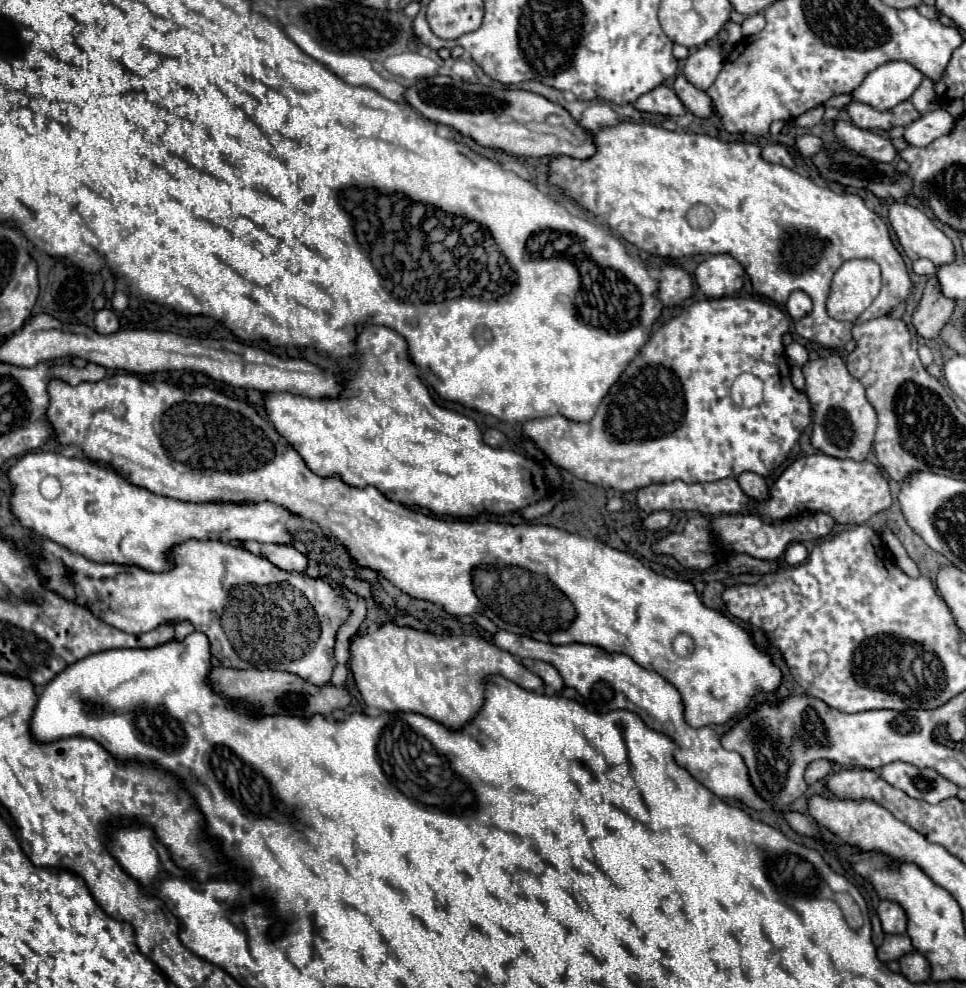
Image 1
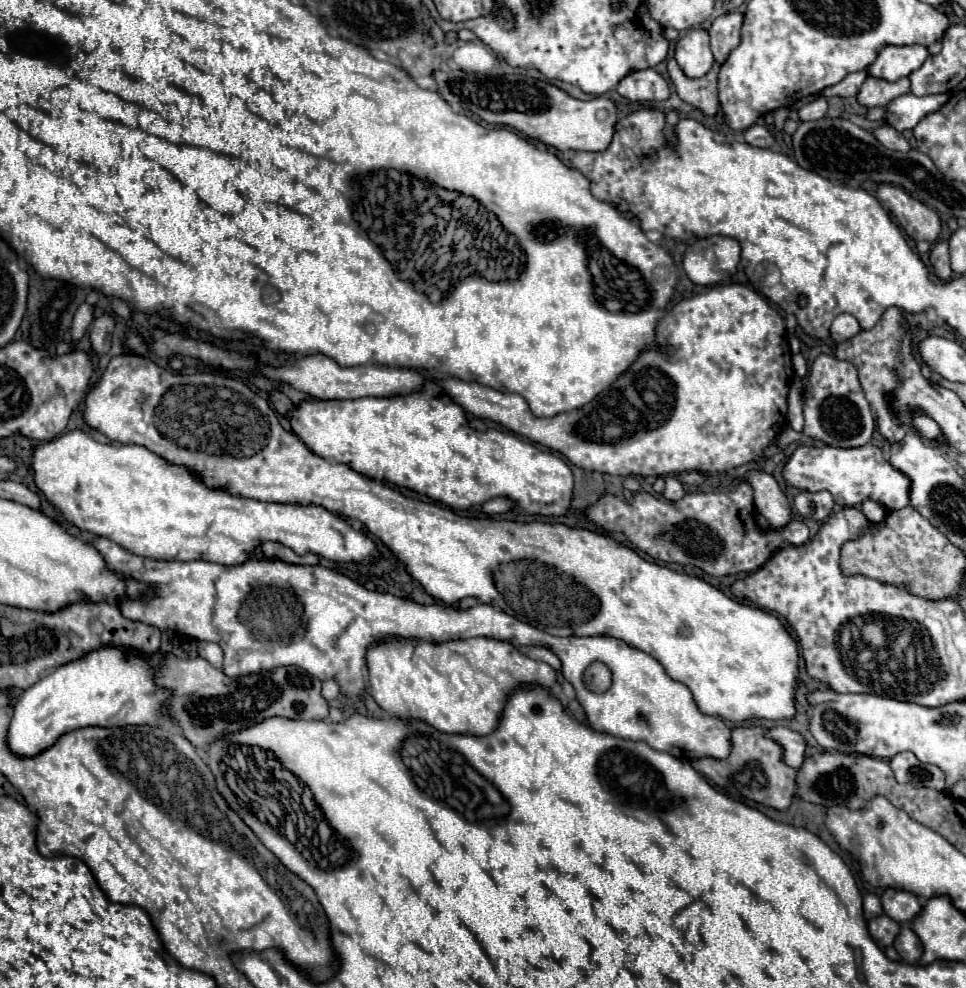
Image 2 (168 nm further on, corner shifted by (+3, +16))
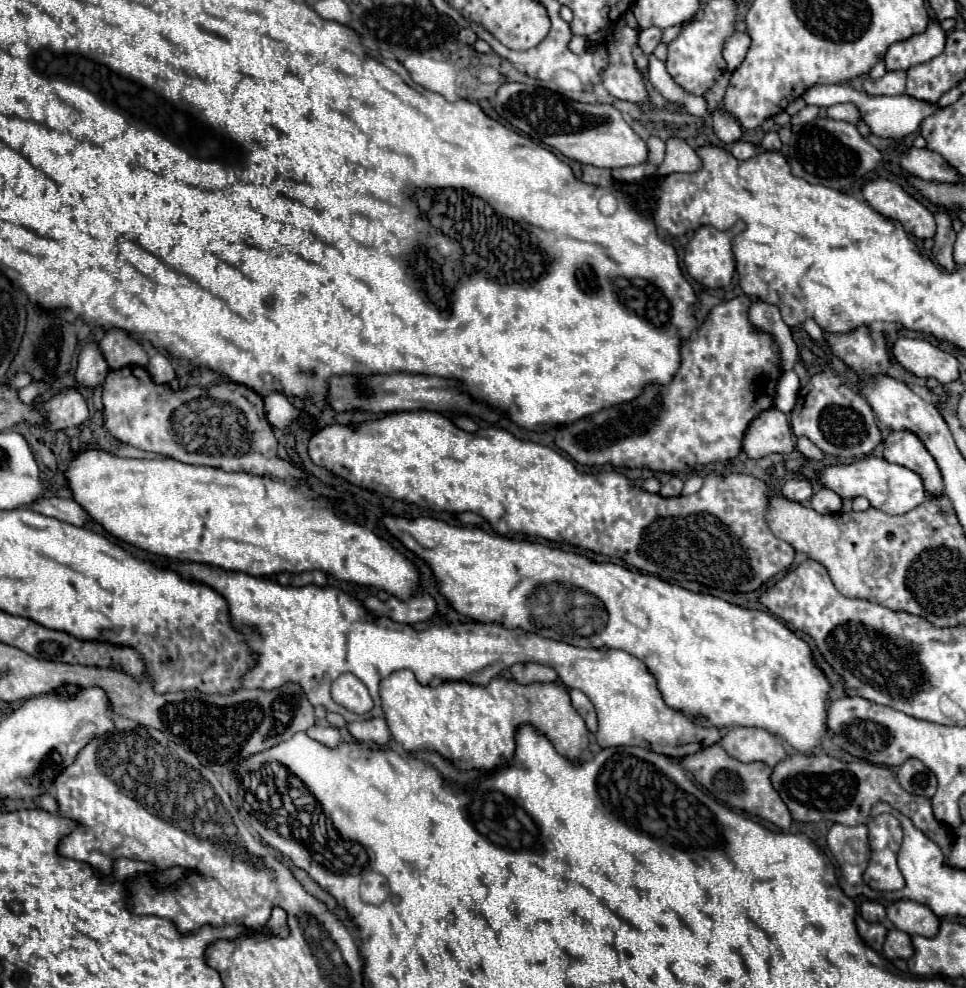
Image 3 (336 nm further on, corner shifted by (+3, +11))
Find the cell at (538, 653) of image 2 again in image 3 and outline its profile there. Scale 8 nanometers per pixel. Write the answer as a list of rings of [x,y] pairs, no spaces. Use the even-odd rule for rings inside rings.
[[[516,663],[510,667],[510,677],[520,681],[520,683],[534,683],[534,681],[556,681],[558,673],[540,663]]]

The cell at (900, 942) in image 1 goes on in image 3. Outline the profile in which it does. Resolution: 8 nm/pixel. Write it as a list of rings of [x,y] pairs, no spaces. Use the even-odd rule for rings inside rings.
[[[862,917],[856,919],[856,925],[858,925],[858,933],[866,941],[866,945],[876,949],[876,953],[882,953],[882,945],[884,945],[884,939],[888,933],[886,925],[884,923],[868,923]]]

